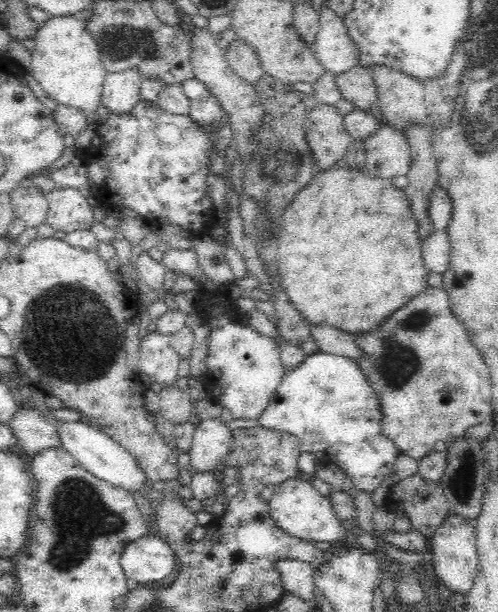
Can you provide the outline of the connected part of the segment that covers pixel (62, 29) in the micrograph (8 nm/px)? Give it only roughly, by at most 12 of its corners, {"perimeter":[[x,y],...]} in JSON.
{"perimeter":[[74,16],[42,23],[29,71],[93,119],[107,75]]}

